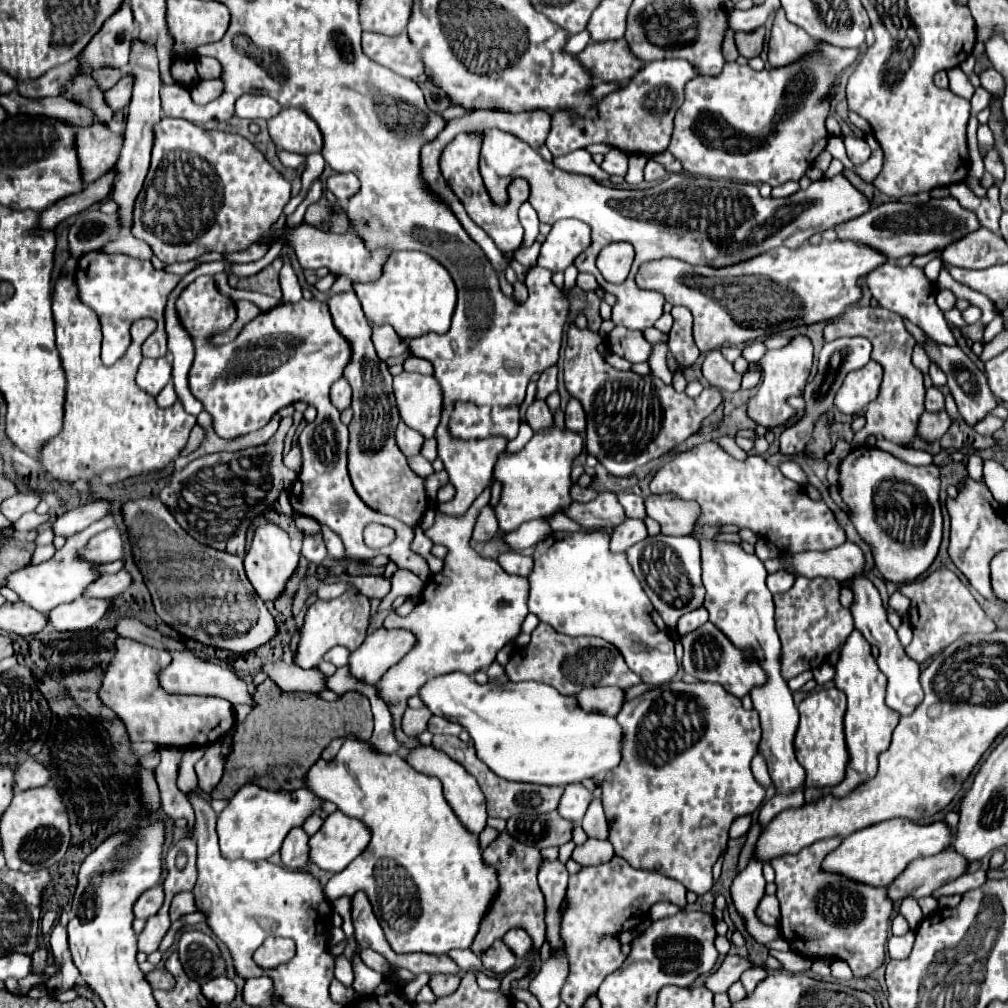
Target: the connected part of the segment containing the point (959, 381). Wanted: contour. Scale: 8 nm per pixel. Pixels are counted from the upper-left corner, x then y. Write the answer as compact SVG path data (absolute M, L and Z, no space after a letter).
M926 337L926 341L922 343L926 355L930 357L930 361L934 365L938 365L946 377L948 377L948 389L958 405L958 411L960 415L966 419L968 425L974 425L978 419L982 419L984 415L988 415L998 403L996 403L996 397L992 395L990 387L988 387L988 381L986 381L986 375L978 369L978 365L960 349L960 347L946 347L946 345L940 345L936 343L934 339Z

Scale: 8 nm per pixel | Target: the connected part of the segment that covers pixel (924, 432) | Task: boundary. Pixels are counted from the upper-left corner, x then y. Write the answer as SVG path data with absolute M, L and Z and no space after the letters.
M940 411L940 413L922 413L920 415L920 421L918 421L918 439L926 441L926 443L932 443L932 441L938 441L950 427L950 417L946 411Z

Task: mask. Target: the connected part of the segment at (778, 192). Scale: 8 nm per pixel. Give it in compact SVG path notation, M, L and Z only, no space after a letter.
M788 181L778 187L774 187L771 196L774 198L784 198L796 193L800 189L800 185L796 181Z

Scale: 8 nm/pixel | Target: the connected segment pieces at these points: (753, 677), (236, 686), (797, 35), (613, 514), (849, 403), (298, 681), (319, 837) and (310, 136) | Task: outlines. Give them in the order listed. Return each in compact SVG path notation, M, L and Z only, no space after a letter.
M710 621L704 623L702 627L698 627L696 631L688 633L682 637L682 645L684 645L684 659L682 659L682 669L694 677L698 677L700 681L710 681L710 683L720 683L726 691L730 691L736 697L744 697L748 695L748 691L756 685L762 685L762 681L766 679L762 667L758 667L756 663L746 663L742 653L738 649L734 649L734 645L730 643L730 639L726 639L726 635L714 627Z
M170 651L172 663L162 671L160 675L160 683L166 691L170 693L186 693L186 695L208 695L208 697L222 697L226 701L230 701L234 707L238 703L242 705L250 705L252 709L258 705L254 695L250 693L250 687L238 679L228 667L210 663L190 651Z
M782 9L774 15L774 25L768 37L768 63L772 67L780 67L784 63L792 63L802 55L814 49L814 41L806 31L790 23Z
M604 493L588 503L570 503L564 511L572 521L576 521L580 527L594 529L594 527L614 527L624 519L624 509L618 503L616 495Z
M868 361L862 369L850 371L836 393L834 405L844 415L856 415L878 395L882 381L882 367L876 361Z
M289 644L284 647L284 655L280 663L266 665L264 671L270 675L272 681L276 681L284 691L310 691L316 693L324 687L324 675L320 671L304 671L300 667L294 667Z
M342 811L330 813L322 827L310 837L310 861L330 873L340 873L368 845L370 831Z
M282 109L278 115L268 119L268 131L278 149L292 153L322 149L322 133L304 109Z

